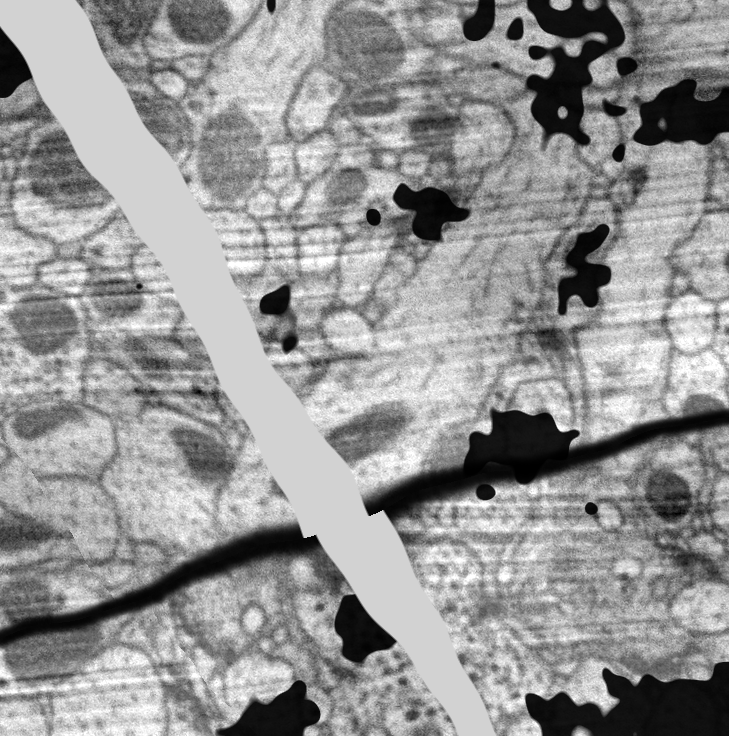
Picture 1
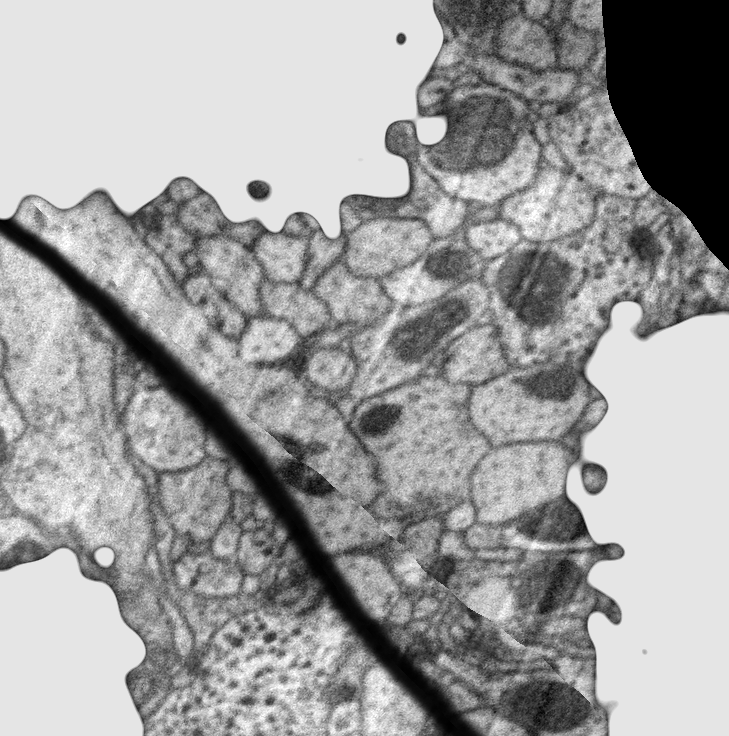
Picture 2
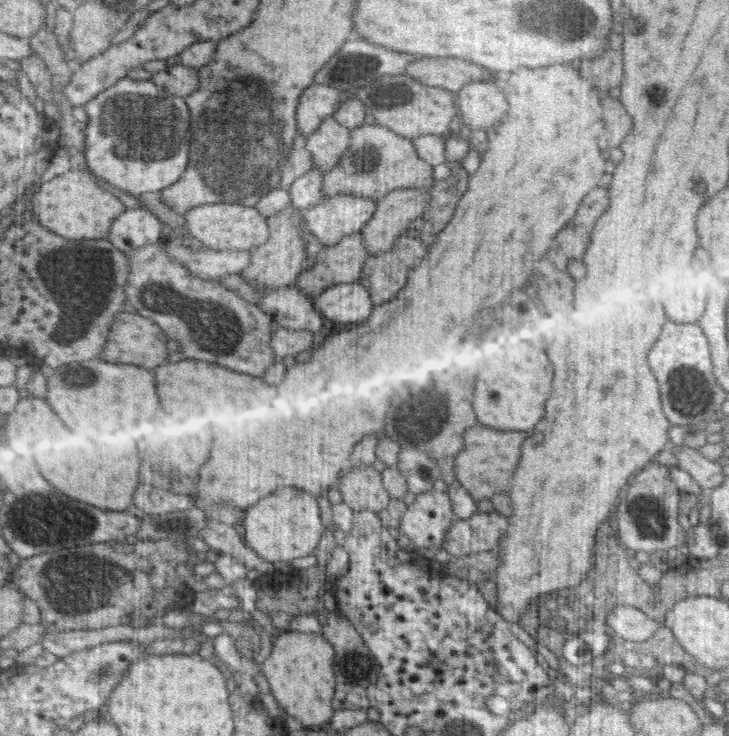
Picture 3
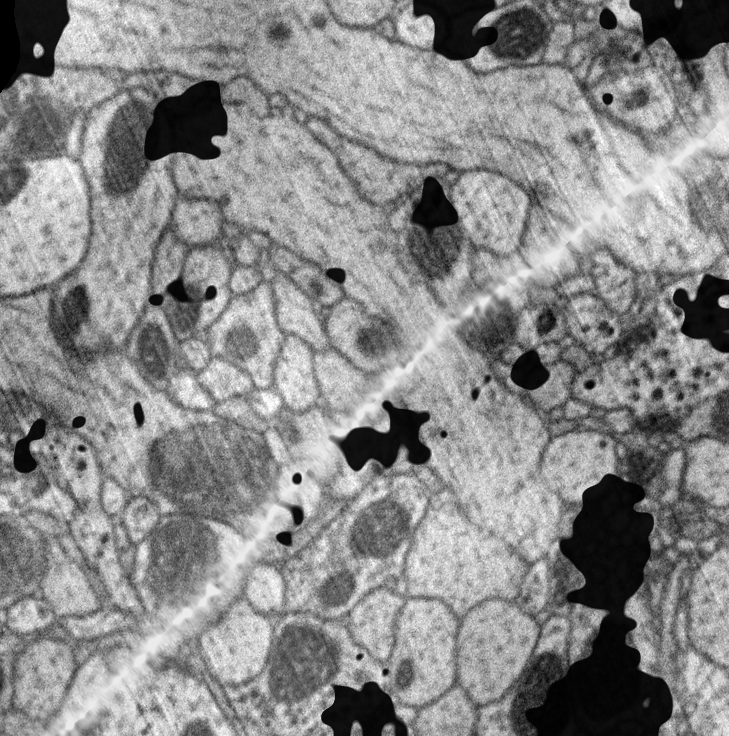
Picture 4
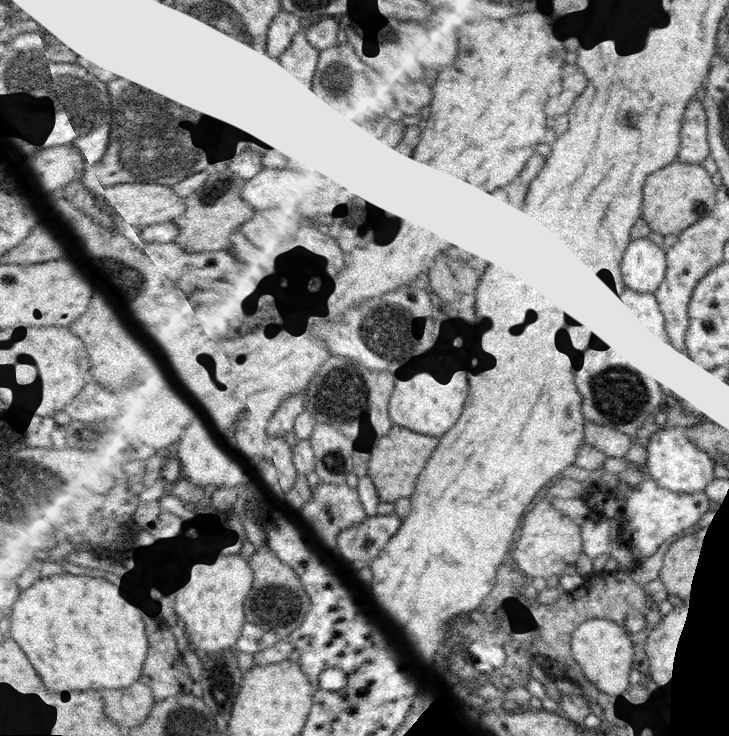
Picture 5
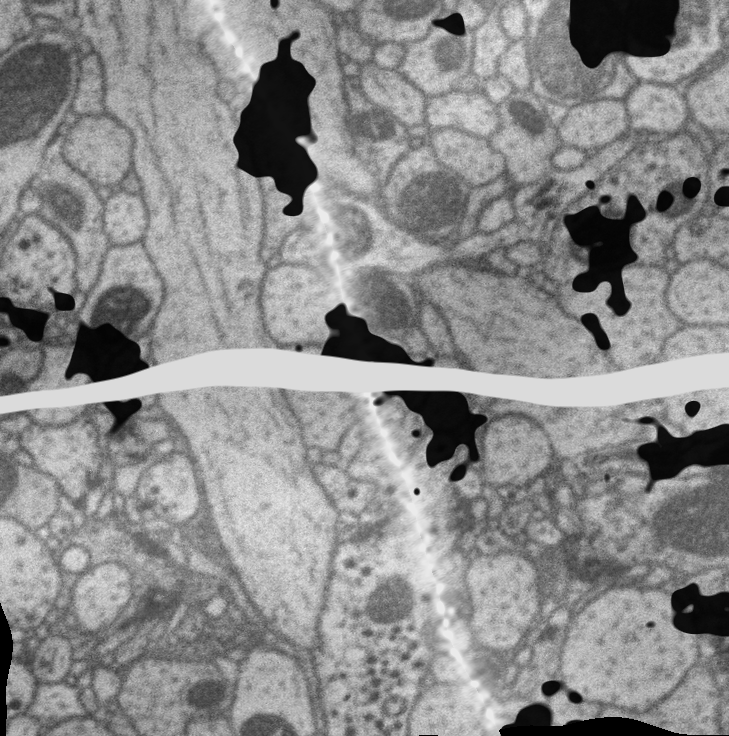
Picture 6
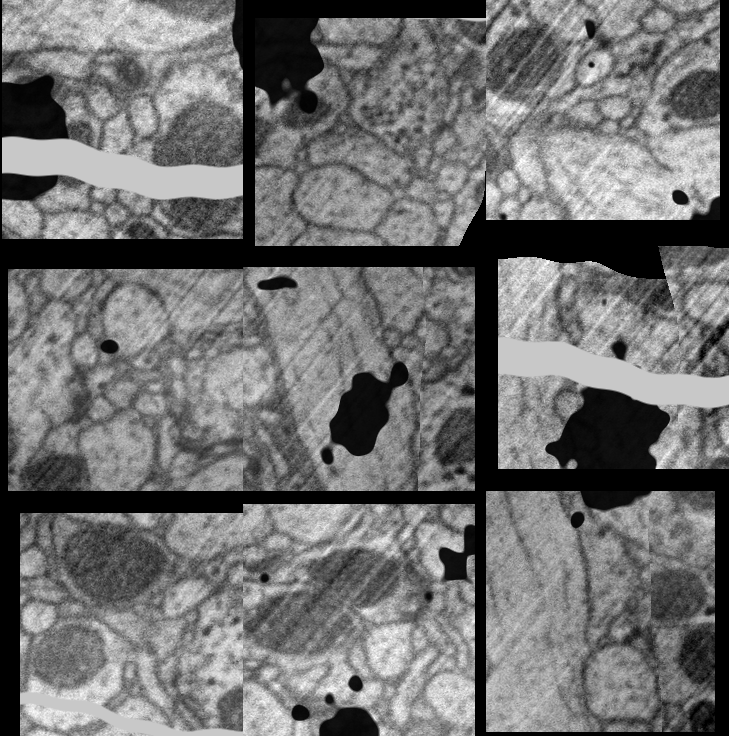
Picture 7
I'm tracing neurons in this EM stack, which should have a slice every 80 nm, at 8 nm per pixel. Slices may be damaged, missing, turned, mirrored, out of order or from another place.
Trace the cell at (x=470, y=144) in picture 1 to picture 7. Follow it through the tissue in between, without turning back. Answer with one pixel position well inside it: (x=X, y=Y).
(x=714, y=305)

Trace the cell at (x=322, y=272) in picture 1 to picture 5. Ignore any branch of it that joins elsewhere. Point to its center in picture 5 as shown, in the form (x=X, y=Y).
(x=274, y=187)

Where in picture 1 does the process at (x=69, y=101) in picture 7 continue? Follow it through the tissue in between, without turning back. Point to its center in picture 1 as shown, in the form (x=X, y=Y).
(x=346, y=193)

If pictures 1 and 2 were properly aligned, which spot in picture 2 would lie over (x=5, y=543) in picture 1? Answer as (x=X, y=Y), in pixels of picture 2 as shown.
(x=573, y=528)

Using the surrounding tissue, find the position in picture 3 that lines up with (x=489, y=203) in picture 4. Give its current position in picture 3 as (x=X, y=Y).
(x=520, y=385)

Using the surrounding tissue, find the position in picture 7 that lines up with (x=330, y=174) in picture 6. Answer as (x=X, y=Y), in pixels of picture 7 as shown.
(x=669, y=539)

